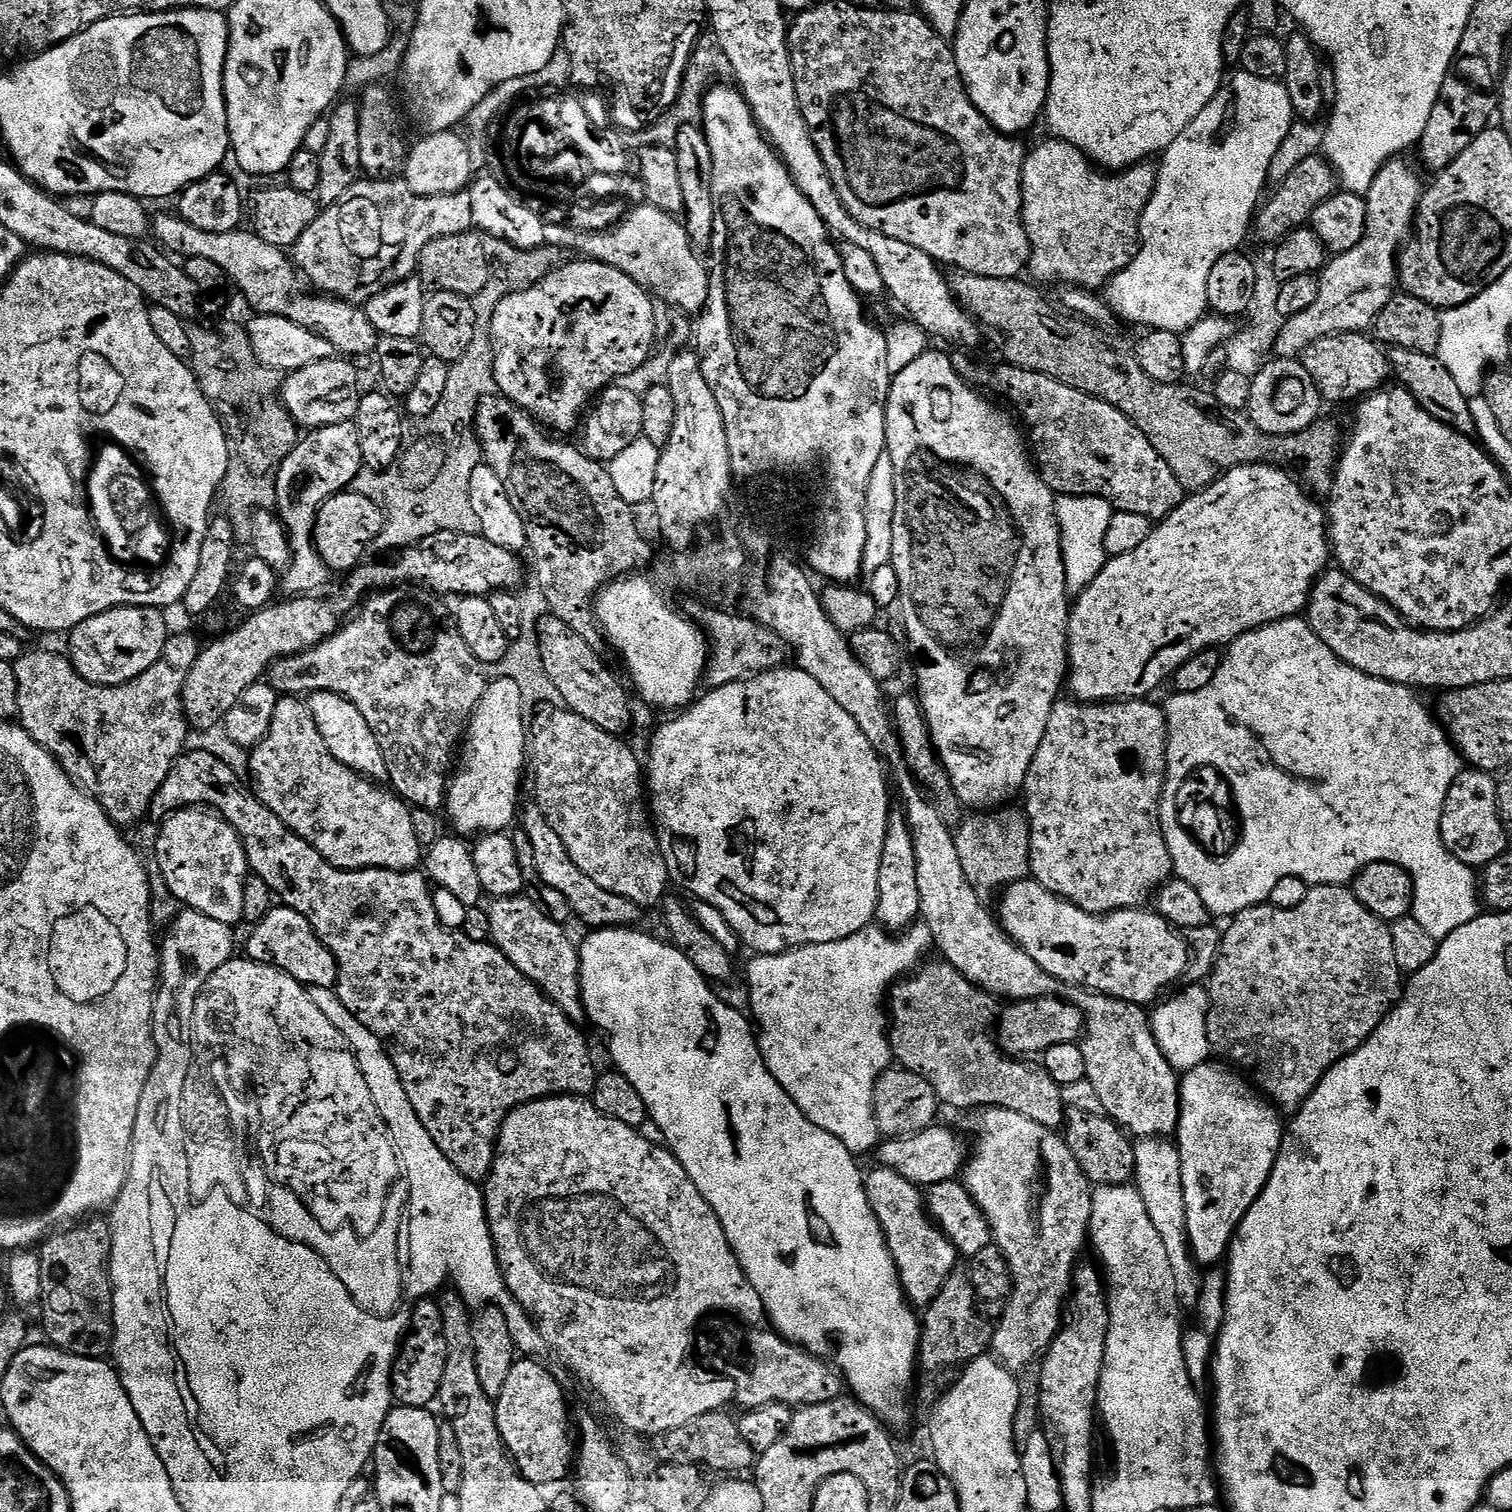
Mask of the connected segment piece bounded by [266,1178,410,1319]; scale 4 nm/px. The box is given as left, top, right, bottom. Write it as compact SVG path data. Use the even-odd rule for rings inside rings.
M402 1178L394 1184L387 1196L386 1210L383 1211L378 1229L372 1235L359 1236L352 1229L327 1231L293 1191L283 1185L277 1185L271 1187L266 1196L266 1219L280 1237L314 1249L327 1262L334 1274L338 1275L338 1280L346 1286L351 1297L367 1313L387 1319L395 1313L393 1311L402 1298L404 1266L403 1263L401 1266L398 1254L400 1252L401 1256L402 1235L409 1202L409 1184L407 1179Z

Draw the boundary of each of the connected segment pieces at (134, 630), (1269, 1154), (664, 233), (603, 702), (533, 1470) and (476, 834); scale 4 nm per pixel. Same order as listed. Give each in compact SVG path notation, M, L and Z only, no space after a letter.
M159 608L106 610L71 629L67 637L67 655L86 682L117 688L119 684L125 684L146 674L146 670L150 670L150 666L160 660L170 635L164 615Z
M1207 1062L1185 1073L1181 1081L1179 1126L1174 1137L1181 1156L1188 1242L1195 1261L1201 1266L1219 1260L1221 1263L1227 1257L1242 1218L1260 1197L1284 1142L1284 1124L1277 1109L1243 1075L1225 1063L1216 1063L1220 1064Z
M647 202L641 204L641 208L633 212L631 209L607 232L577 235L575 240L579 255L622 270L622 274L642 285L657 301L669 304L682 313L703 312L708 302L709 265L700 261L701 253L692 247L685 225L677 217Z
M554 615L543 616L535 621L536 638L540 644L542 662L550 682L562 694L564 707L578 714L578 718L586 718L586 722L594 722L598 730L606 730L606 734L623 737L624 731L632 728L632 700L628 696L629 689L620 685L620 680L604 665L604 660L597 649L591 648L570 626L562 623Z
M536 1358L517 1359L516 1365L506 1378L506 1386L502 1394L495 1397L496 1421L498 1434L502 1434L502 1442L508 1447L508 1455L516 1464L516 1471L521 1472L532 1484L547 1486L559 1480L569 1479L574 1468L574 1424L568 1421L568 1400L564 1397L564 1388L556 1381L556 1376L548 1368L540 1365Z
M510 678L489 683L484 689L482 698L476 707L476 713L468 723L466 739L462 744L462 755L458 767L448 785L448 803L446 813L452 819L453 833L464 838L479 838L490 832L504 832L512 819L517 819L520 800L520 779L526 772L526 756L520 752L512 752L512 740L520 740L526 736L526 720L521 713L520 691L518 682Z

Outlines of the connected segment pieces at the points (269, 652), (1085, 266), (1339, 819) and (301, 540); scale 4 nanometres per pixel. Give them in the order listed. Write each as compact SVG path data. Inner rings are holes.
M464 530L454 536L428 538L403 549L396 557L393 564L361 563L359 568L347 573L344 589L329 600L320 596L300 596L285 604L273 602L260 611L253 611L247 617L249 620L221 640L214 641L209 648L208 645L201 647L200 656L184 683L184 716L189 725L200 732L219 729L226 714L238 706L242 694L246 694L250 686L261 683L269 675L273 664L285 660L287 656L309 652L323 640L330 639L340 631L349 613L369 594L412 585L431 590L444 598L490 597L493 592L519 589L526 576L526 569L520 565L521 557L517 553L502 550L502 546L494 546L494 542L479 534L467 536Z
M1047 139L1025 155L1022 166L1022 218L1032 251L1027 275L1041 285L1064 284L1085 290L1103 289L1122 270L1126 270L1138 254L1140 219L1156 189L1157 165L1145 162L1125 168L1119 174L1105 174L1065 140Z
M1291 616L1288 620L1279 620L1273 624L1255 628L1254 631L1242 634L1237 640L1233 640L1231 644L1227 645L1218 666L1218 674L1214 674L1214 682L1210 682L1210 686L1205 686L1203 690L1198 690L1197 692L1176 692L1173 695L1173 700L1166 704L1166 715L1168 718L1168 776L1164 780L1164 795L1160 798L1160 825L1162 826L1162 834L1166 838L1166 846L1170 850L1173 873L1179 879L1190 882L1190 886L1194 886L1194 890L1198 890L1198 895L1202 898L1202 902L1206 902L1208 911L1213 917L1225 916L1225 918L1231 918L1247 908L1256 908L1259 904L1269 903L1273 899L1272 891L1283 880L1301 880L1304 886L1315 886L1318 884L1342 884L1348 886L1356 879L1356 873L1361 872L1366 866L1370 866L1374 862L1390 862L1391 864L1402 866L1402 870L1406 870L1410 874L1412 879L1412 911L1410 915L1422 926L1422 930L1426 930L1426 934L1430 934L1430 938L1434 938L1439 942L1445 940L1450 934L1454 934L1454 930L1458 930L1458 926L1466 926L1466 922L1470 922L1475 916L1481 915L1482 912L1482 892L1478 887L1478 876L1474 869L1463 864L1458 858L1454 858L1454 854L1450 854L1450 850L1446 850L1446 846L1442 842L1442 834L1440 833L1442 806L1446 802L1446 794L1450 794L1450 786L1454 786L1458 774L1462 771L1462 757L1456 751L1452 741L1449 740L1447 732L1440 725L1440 721L1434 715L1433 709L1431 712L1416 696L1419 695L1413 689L1401 684L1391 684L1382 678L1374 678L1370 674L1362 674L1358 670L1354 670L1354 666L1342 662L1342 658L1338 658L1334 654L1334 650L1330 650L1330 646L1326 646L1326 642L1322 642L1322 638L1318 638L1318 634L1314 634L1314 630L1308 625L1307 619L1300 616ZM1196 764L1216 764L1216 768L1224 768L1224 772L1228 772L1228 776L1232 776L1232 784L1236 784L1236 796L1240 796L1240 808L1244 808L1244 844L1240 844L1240 852L1236 852L1236 856L1232 856L1232 860L1224 860L1224 864L1212 864L1212 860L1204 860L1204 856L1200 856L1200 852L1196 852L1196 848L1192 848L1192 840L1188 840L1188 836L1184 836L1184 832L1180 832L1180 826L1175 825L1176 816L1172 816L1172 800L1176 800L1176 784L1180 784L1180 780L1184 780L1184 772L1188 772L1188 768L1196 768Z
M355 423L328 425L307 433L295 450L280 463L280 473L276 475L275 511L288 532L292 547L292 562L298 569L321 567L320 556L312 542L314 526L320 507L339 492L351 489L356 476L364 468L362 450L358 442Z

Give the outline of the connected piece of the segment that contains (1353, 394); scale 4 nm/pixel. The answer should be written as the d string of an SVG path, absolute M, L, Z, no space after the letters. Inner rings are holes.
M1363 332L1323 336L1304 351L1302 363L1306 374L1314 378L1314 386L1318 386L1321 401L1328 403L1329 400L1332 404L1344 404L1347 400L1356 402L1370 396L1385 387L1392 376L1388 352L1371 335Z

